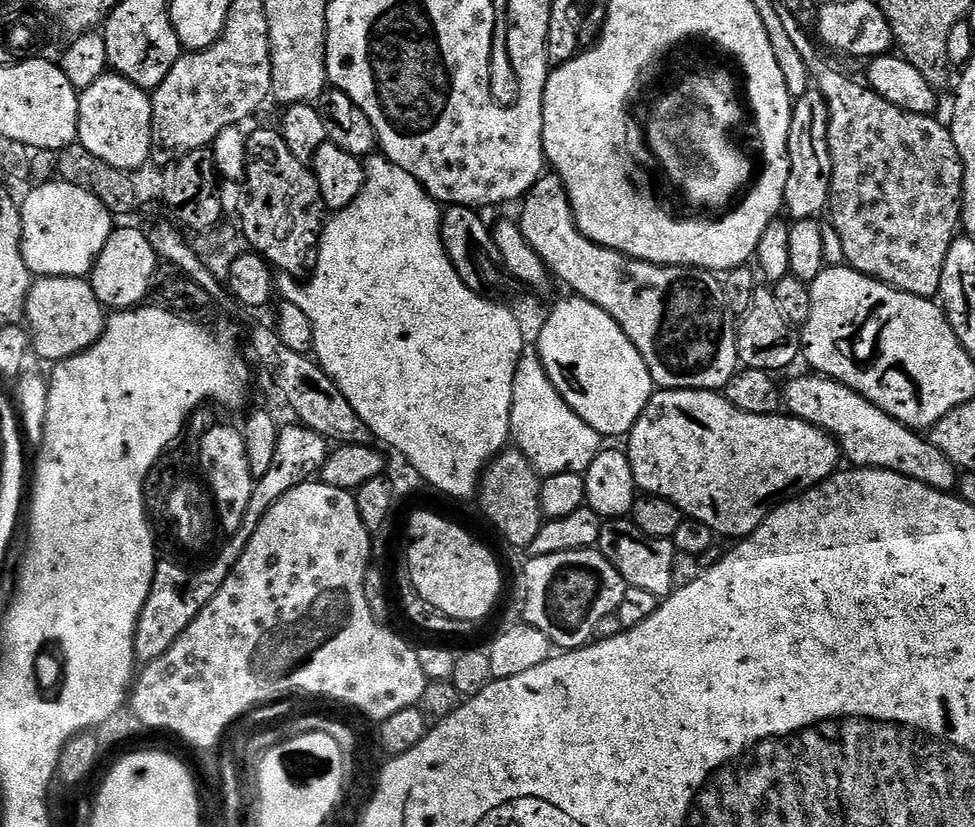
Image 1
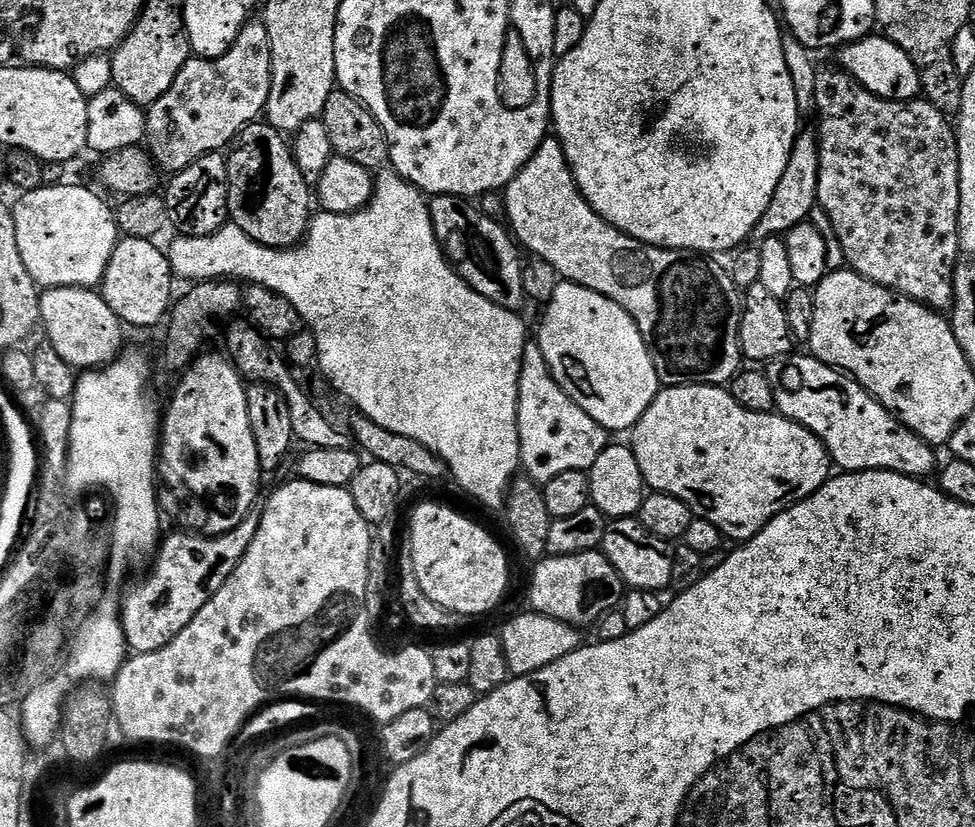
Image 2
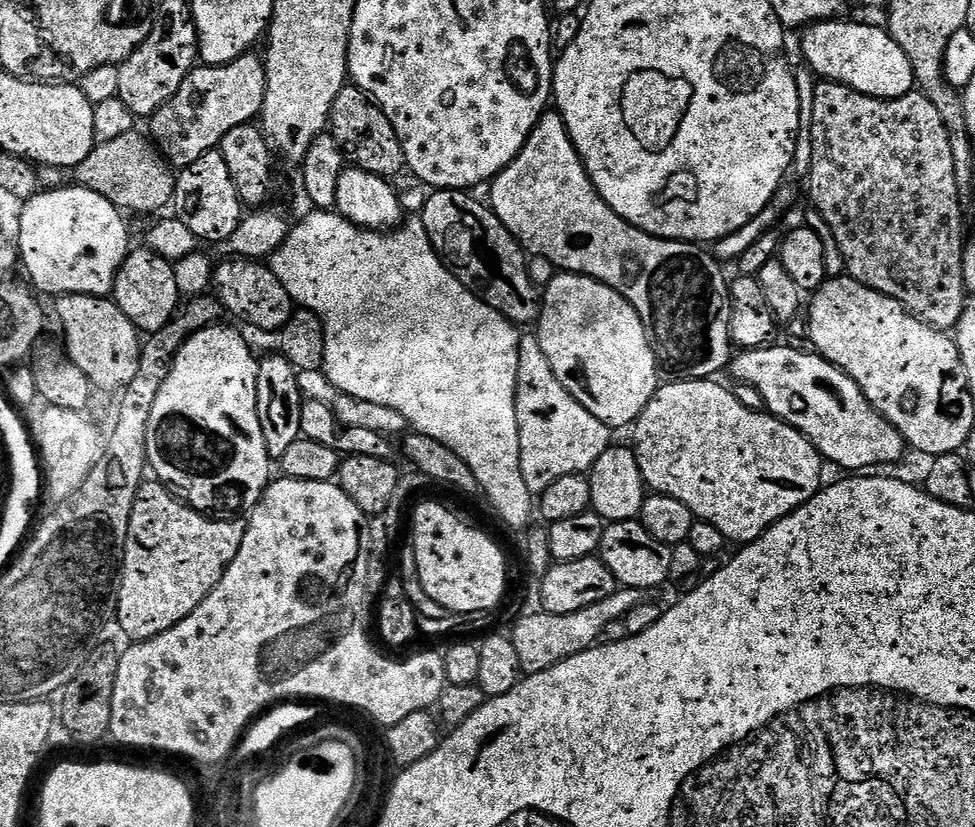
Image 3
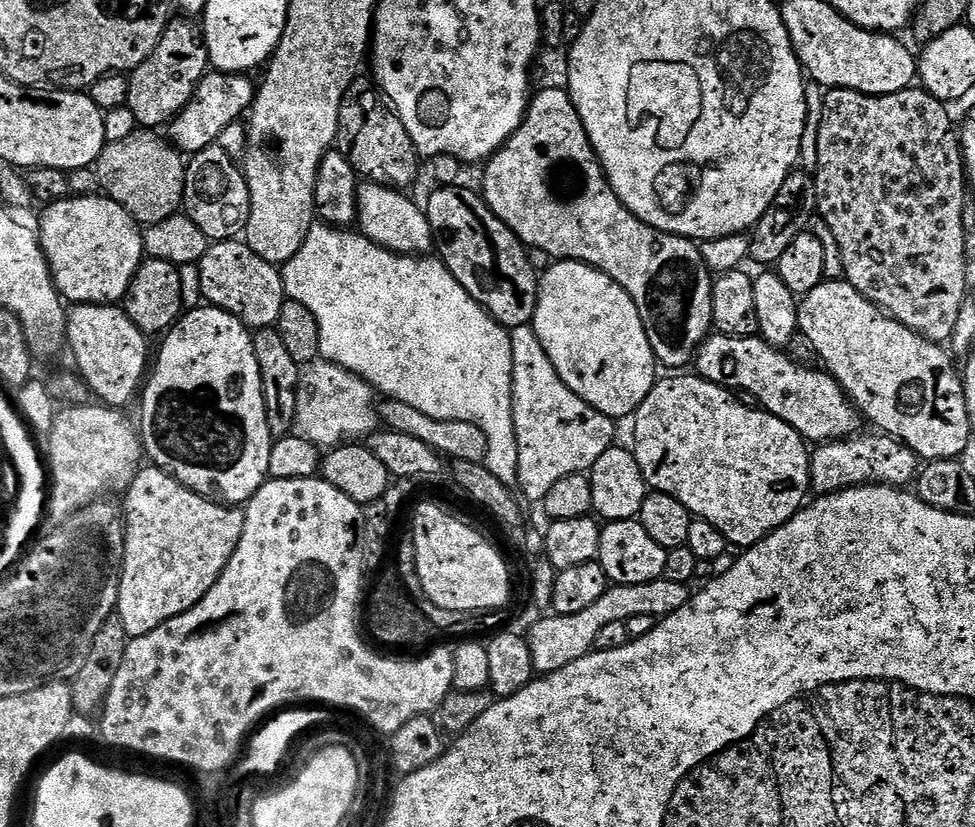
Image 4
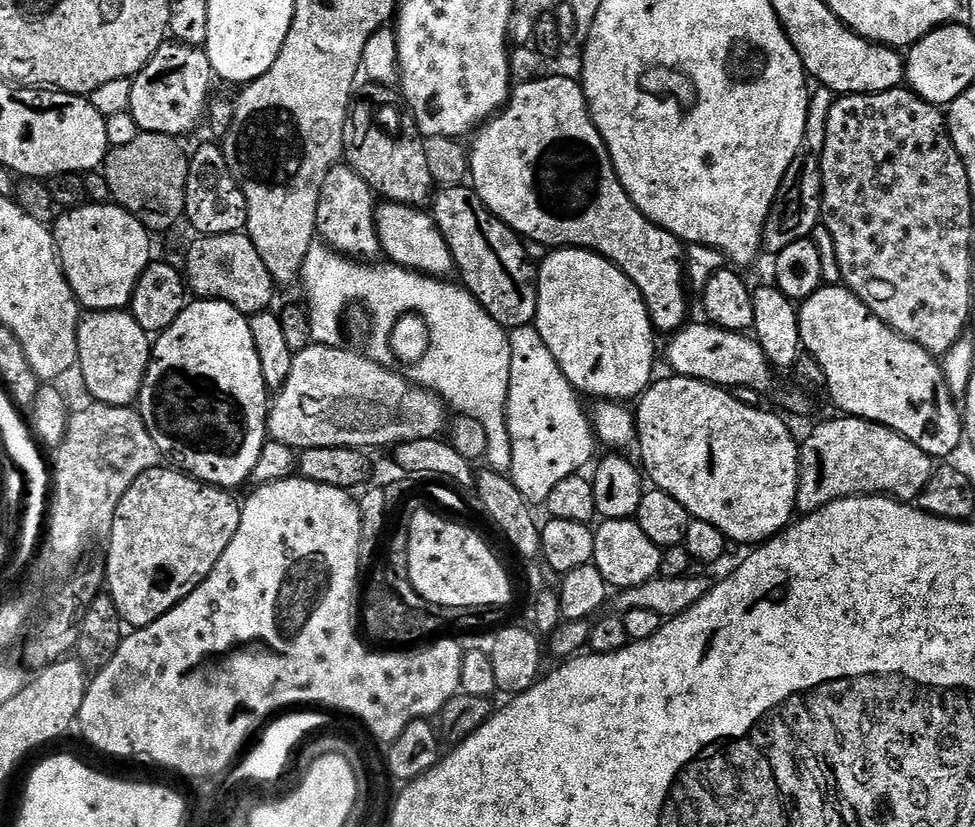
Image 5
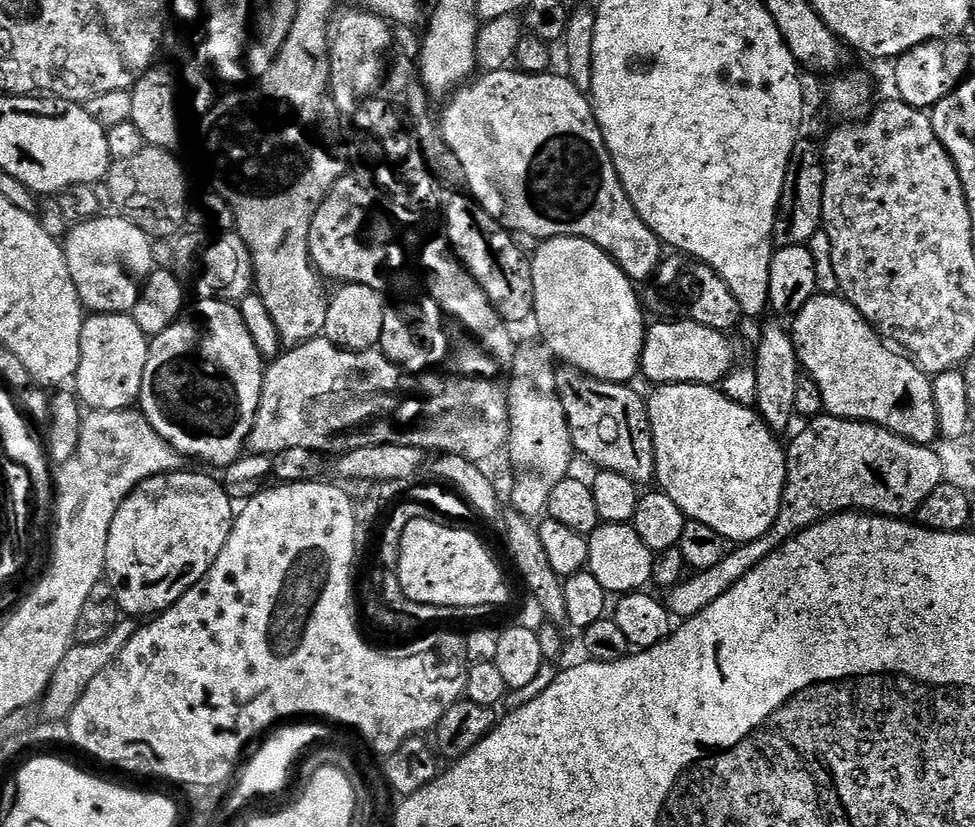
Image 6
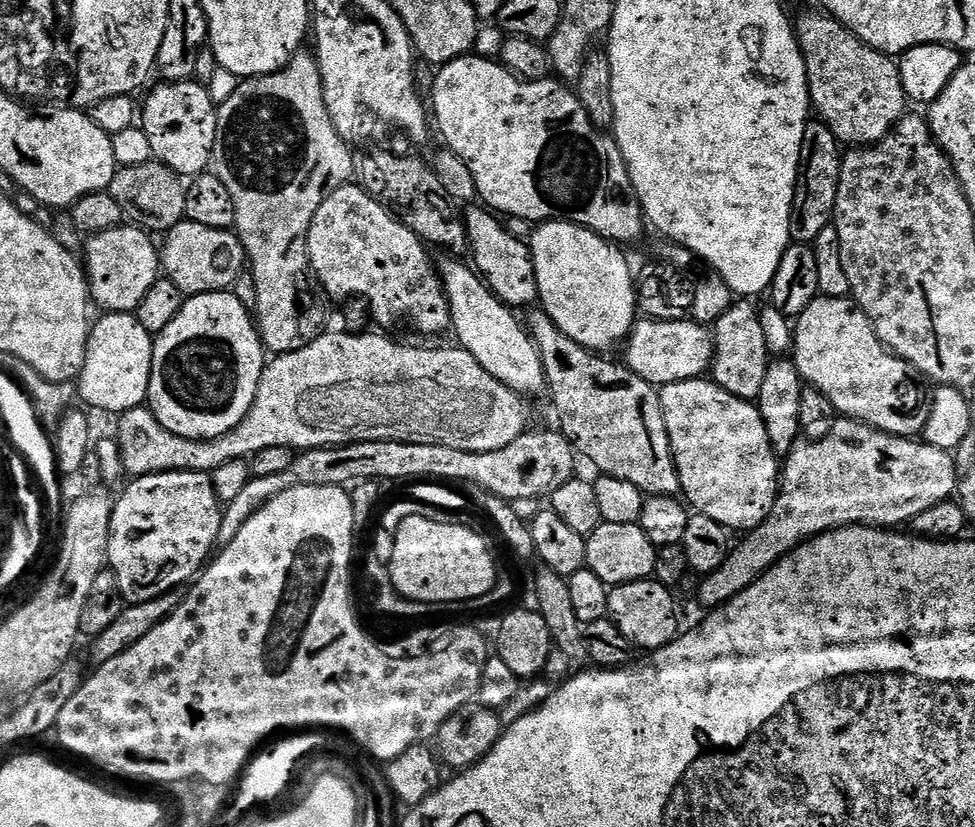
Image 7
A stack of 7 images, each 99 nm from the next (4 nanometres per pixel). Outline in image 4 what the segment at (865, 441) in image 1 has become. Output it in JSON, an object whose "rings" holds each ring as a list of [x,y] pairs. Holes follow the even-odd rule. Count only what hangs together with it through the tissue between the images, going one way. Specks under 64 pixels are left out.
{"rings":[[[709,335],[696,353],[694,368],[703,380],[719,384],[721,388],[754,394],[763,411],[782,418],[782,422],[798,430],[805,441],[842,440],[857,431],[856,406],[836,379],[819,367],[796,364],[791,356],[761,340],[759,335]]]}

